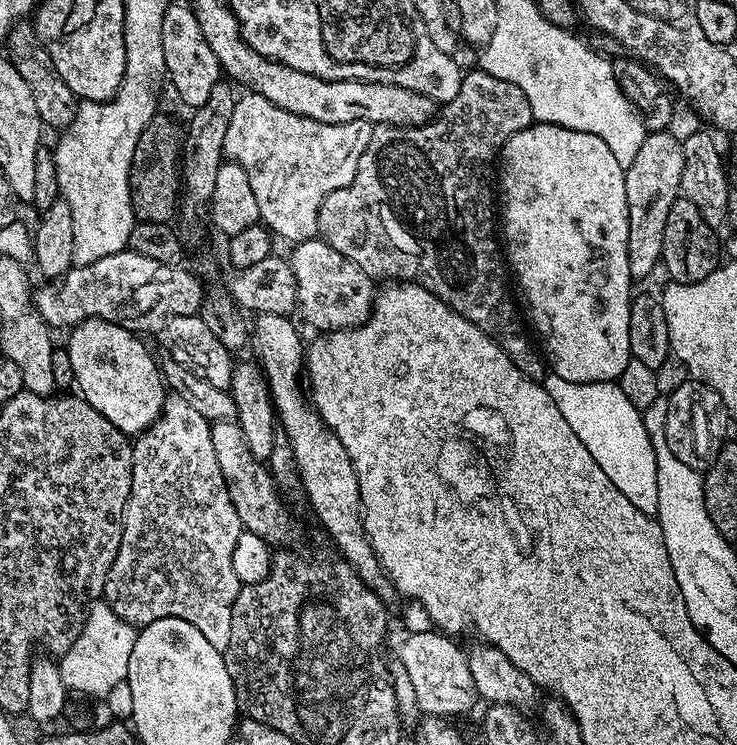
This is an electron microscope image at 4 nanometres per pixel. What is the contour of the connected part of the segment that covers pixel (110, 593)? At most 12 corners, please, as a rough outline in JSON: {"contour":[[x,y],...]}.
{"contour":[[172,394],[132,448],[104,587],[227,653],[242,527],[212,425]]}

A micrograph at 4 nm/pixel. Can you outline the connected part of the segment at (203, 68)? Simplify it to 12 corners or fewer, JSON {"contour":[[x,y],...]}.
{"contour":[[187,3],[162,18],[164,70],[189,109],[222,67]]}

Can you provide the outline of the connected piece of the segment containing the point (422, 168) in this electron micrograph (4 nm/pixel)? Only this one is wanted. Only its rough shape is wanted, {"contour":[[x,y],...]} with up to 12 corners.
{"contour":[[463,77],[448,125],[377,123],[318,236],[380,255],[526,378],[492,163],[534,123]]}

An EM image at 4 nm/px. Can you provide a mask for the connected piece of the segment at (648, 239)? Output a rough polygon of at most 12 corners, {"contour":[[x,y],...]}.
{"contour":[[649,133],[625,169],[633,277],[664,255],[683,143]]}

